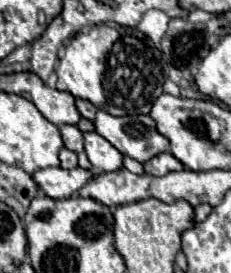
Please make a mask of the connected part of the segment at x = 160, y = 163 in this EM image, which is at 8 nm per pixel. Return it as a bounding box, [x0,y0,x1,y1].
[144,152,184,176]

